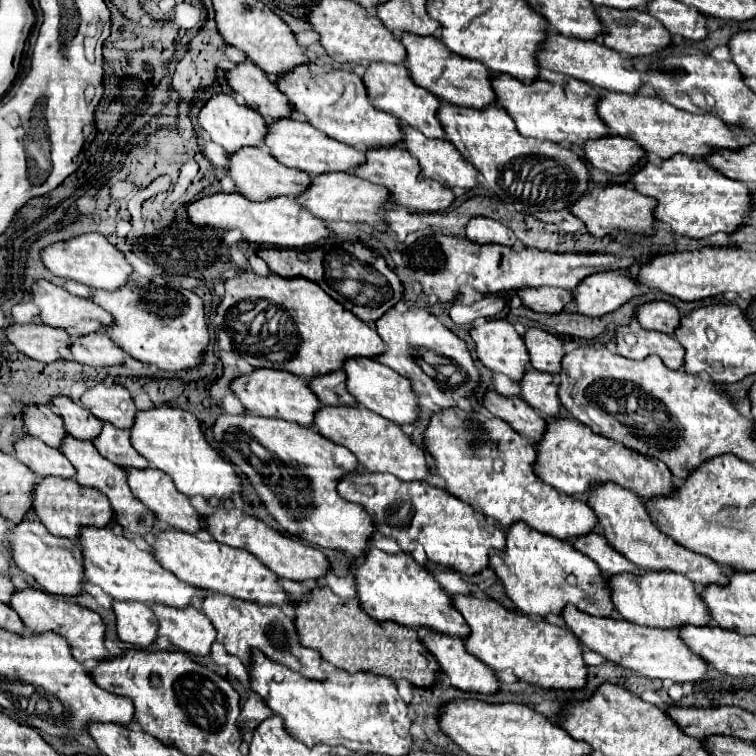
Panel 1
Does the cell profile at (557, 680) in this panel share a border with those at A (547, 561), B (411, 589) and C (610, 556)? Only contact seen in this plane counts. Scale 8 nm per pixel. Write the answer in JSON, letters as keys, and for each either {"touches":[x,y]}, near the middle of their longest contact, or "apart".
{"A":{"touches":[529,615]},"B":{"touches":[462,615]},"C":"apart"}

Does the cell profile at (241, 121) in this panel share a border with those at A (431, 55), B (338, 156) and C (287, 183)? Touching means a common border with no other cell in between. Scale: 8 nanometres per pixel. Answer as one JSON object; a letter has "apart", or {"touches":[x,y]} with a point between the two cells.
{"A":"apart","B":{"touches":[267,133]},"C":{"touches":[245,147]}}

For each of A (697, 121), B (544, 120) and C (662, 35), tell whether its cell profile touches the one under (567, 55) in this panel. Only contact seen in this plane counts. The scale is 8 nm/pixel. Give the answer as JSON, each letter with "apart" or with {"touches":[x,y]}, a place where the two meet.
{"A":{"touches":[619,92]},"B":{"touches":[572,76]},"C":{"touches":[614,50]}}

